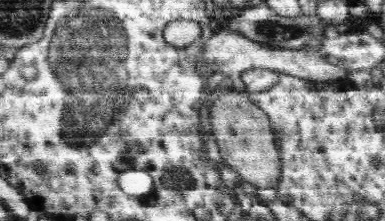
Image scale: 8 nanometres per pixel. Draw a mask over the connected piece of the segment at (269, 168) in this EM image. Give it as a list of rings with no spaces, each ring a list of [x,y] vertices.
[[[232,86],[217,96],[209,108],[209,124],[223,162],[238,173],[241,181],[246,180],[257,188],[275,188],[282,168],[277,139],[268,115],[251,101],[250,94],[246,90],[237,91]]]

